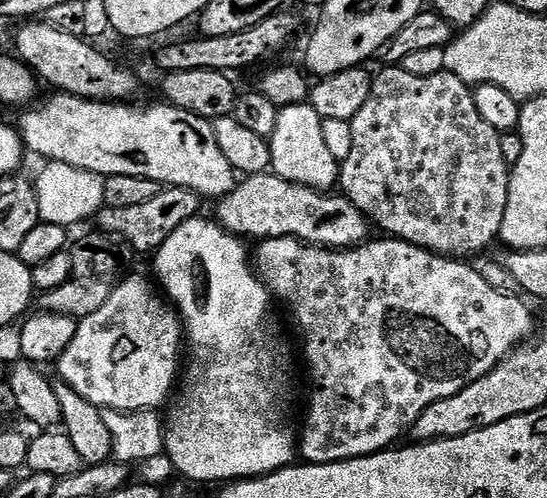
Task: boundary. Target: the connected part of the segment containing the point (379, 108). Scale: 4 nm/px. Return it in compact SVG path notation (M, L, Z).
M386 65L381 68L379 75L373 76L374 84L372 93L368 93L368 101L360 113L356 113L354 119L349 120L352 129L352 151L346 160L340 163L340 191L346 196L353 207L360 209L360 213L366 216L367 220L379 232L395 239L403 239L405 243L411 243L417 247L423 247L425 251L432 251L435 255L443 257L470 257L466 255L478 255L485 247L496 243L500 233L500 225L504 225L504 209L508 209L508 185L510 184L511 168L506 166L504 152L500 150L502 135L476 110L476 101L471 84L451 71L444 70L432 77L415 77L412 73L404 73L401 65Z

